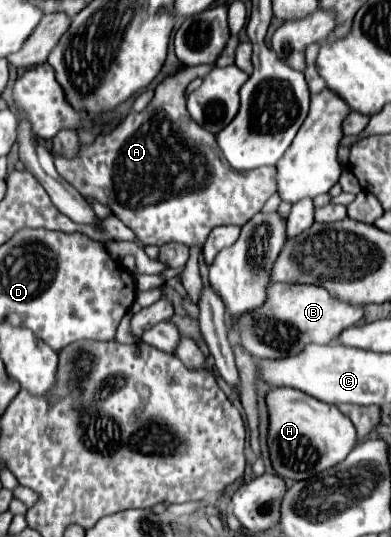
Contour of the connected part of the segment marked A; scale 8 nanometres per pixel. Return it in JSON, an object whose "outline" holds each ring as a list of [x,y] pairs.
{"outline":[[[212,64],[182,66],[156,86],[152,102],[142,112],[130,112],[112,132],[98,136],[90,146],[82,146],[80,156],[72,160],[54,158],[56,170],[66,182],[70,182],[82,196],[106,204],[142,244],[162,246],[166,242],[180,242],[202,248],[212,228],[222,224],[246,224],[276,192],[276,166],[262,166],[250,172],[232,170],[218,148],[216,136],[190,118],[186,110],[186,86],[194,78],[204,78],[212,68]]]}

